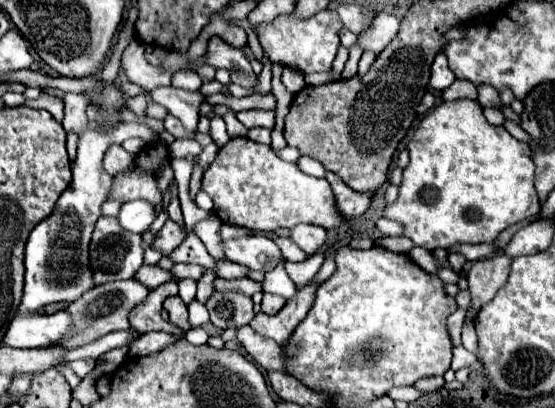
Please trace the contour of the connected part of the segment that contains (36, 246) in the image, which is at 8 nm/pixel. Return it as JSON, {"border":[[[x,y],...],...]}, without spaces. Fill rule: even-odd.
{"border":[[[121,123],[115,129],[97,129],[95,125],[89,125],[87,133],[79,137],[77,145],[77,159],[73,165],[73,181],[71,185],[61,193],[61,197],[55,203],[55,209],[49,217],[45,217],[41,223],[35,225],[35,229],[29,235],[27,247],[25,247],[25,289],[23,289],[23,301],[21,309],[35,313],[37,309],[65,301],[73,303],[79,299],[87,289],[95,287],[93,271],[89,267],[89,241],[93,227],[97,219],[101,217],[101,205],[107,201],[113,177],[105,173],[101,161],[105,151],[111,145],[119,145],[129,137],[139,137],[145,143],[157,141],[157,133],[153,133],[143,123]]]}

